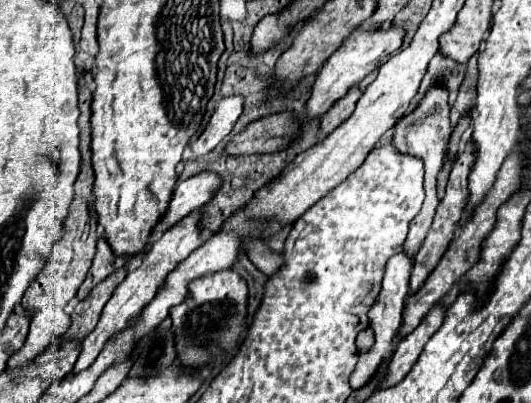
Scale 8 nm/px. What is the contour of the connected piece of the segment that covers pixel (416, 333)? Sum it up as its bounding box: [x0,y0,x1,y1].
[382,301,446,387]

